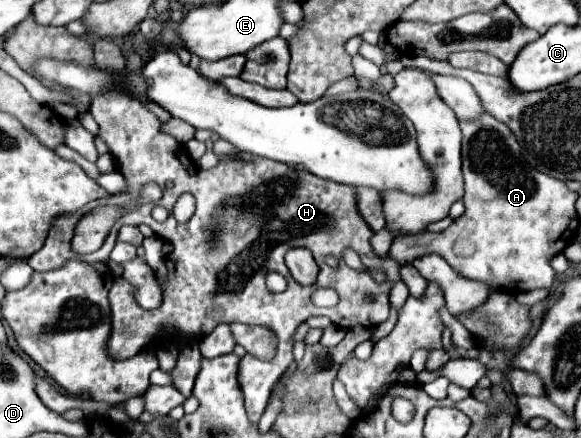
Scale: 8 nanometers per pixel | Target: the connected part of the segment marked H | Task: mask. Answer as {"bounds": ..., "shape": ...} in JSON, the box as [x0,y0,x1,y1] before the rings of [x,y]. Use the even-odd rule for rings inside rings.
{"bounds":[28,93,400,421],"shape":[[[110,93],[110,97],[94,97],[92,105],[90,105],[90,113],[92,117],[96,119],[96,123],[100,125],[100,137],[106,141],[106,145],[110,147],[110,153],[114,155],[116,163],[118,163],[118,171],[124,175],[124,179],[128,181],[128,193],[122,193],[122,195],[112,195],[112,197],[106,197],[106,199],[98,199],[98,201],[92,201],[90,205],[86,205],[80,213],[74,213],[74,215],[68,215],[68,217],[60,217],[54,227],[50,229],[50,235],[44,243],[44,247],[34,253],[34,257],[28,259],[28,265],[34,269],[34,271],[54,271],[54,269],[60,269],[66,261],[72,259],[72,251],[70,251],[70,242],[72,235],[74,235],[74,229],[78,225],[78,221],[88,215],[90,211],[94,211],[96,207],[102,207],[102,205],[118,205],[118,207],[126,207],[126,211],[122,213],[122,217],[112,225],[106,241],[100,249],[93,254],[89,254],[89,263],[104,262],[109,260],[110,253],[116,244],[116,235],[118,235],[118,229],[122,225],[140,225],[140,223],[146,223],[158,237],[166,239],[172,243],[174,247],[174,253],[170,253],[166,257],[166,267],[168,267],[168,277],[166,281],[158,281],[160,287],[162,287],[162,305],[152,309],[152,311],[146,311],[142,309],[138,303],[136,303],[136,297],[134,297],[134,285],[130,285],[128,281],[124,281],[123,277],[117,277],[113,281],[112,288],[110,289],[110,307],[112,307],[112,337],[110,337],[110,349],[108,353],[114,357],[114,359],[128,359],[128,357],[134,357],[136,353],[144,351],[144,347],[148,347],[148,343],[160,343],[162,339],[166,341],[166,333],[170,339],[174,341],[182,341],[182,339],[188,339],[188,341],[200,341],[204,339],[206,335],[210,335],[214,331],[214,327],[218,323],[246,323],[246,325],[262,325],[262,327],[268,327],[272,329],[276,335],[278,335],[278,353],[272,361],[261,361],[256,357],[252,357],[250,354],[246,354],[239,363],[238,368],[238,382],[242,391],[244,391],[244,399],[246,399],[246,413],[250,417],[250,421],[254,421],[254,417],[260,417],[264,407],[266,407],[266,401],[272,393],[272,389],[276,387],[280,375],[288,369],[288,365],[292,363],[292,335],[296,331],[296,327],[300,323],[304,323],[308,317],[312,315],[326,315],[330,317],[330,321],[338,327],[354,327],[354,325],[362,325],[366,329],[372,329],[374,325],[382,323],[388,319],[388,291],[390,291],[390,285],[386,281],[382,283],[376,283],[372,273],[374,271],[382,271],[384,267],[378,269],[378,265],[386,265],[388,269],[394,267],[396,269],[396,279],[400,279],[398,275],[398,265],[394,265],[394,261],[390,261],[388,257],[386,259],[378,259],[370,247],[370,237],[372,237],[372,231],[368,229],[366,223],[362,223],[358,211],[356,211],[356,201],[354,201],[354,189],[350,185],[342,185],[342,183],[336,183],[336,181],[328,181],[328,179],[322,179],[322,177],[316,177],[312,173],[306,173],[306,171],[298,171],[286,163],[276,163],[276,161],[270,161],[270,159],[254,159],[250,163],[244,163],[244,161],[220,161],[214,169],[210,171],[204,171],[200,169],[188,155],[186,155],[186,149],[184,145],[180,145],[174,137],[170,135],[164,135],[160,133],[160,121],[154,117],[154,113],[150,113],[146,109],[144,103],[140,101],[134,101],[134,97],[122,97],[122,93]],[[166,181],[172,181],[174,187],[172,189],[166,189],[164,183]],[[146,183],[158,183],[162,187],[162,199],[158,203],[146,203],[146,205],[138,205],[136,207],[136,199],[140,197],[142,193],[142,187]],[[182,193],[190,193],[194,195],[196,199],[196,213],[192,215],[192,219],[188,223],[178,223],[174,219],[174,215],[170,215],[164,223],[156,223],[152,217],[150,217],[150,211],[154,205],[162,205],[166,207],[168,211],[172,211],[174,203],[178,201],[178,197]],[[240,211],[250,211],[250,223],[252,223],[252,229],[242,237],[234,237],[232,235],[232,227],[236,223],[236,219],[242,215]],[[294,247],[304,247],[304,249],[310,249],[318,267],[320,267],[320,275],[318,275],[318,281],[316,285],[310,285],[310,287],[302,287],[298,285],[286,263],[284,263],[284,255],[286,251],[294,249]],[[346,247],[352,247],[362,263],[364,263],[364,271],[354,271],[350,269],[346,263],[340,263],[338,261],[338,267],[330,267],[326,265],[326,255],[334,255],[340,259],[342,251]],[[270,271],[276,271],[280,275],[284,275],[284,279],[288,281],[288,287],[286,291],[282,293],[272,293],[268,291],[266,287],[266,275]],[[314,287],[316,289],[324,289],[324,287],[330,287],[338,293],[336,287],[342,287],[342,295],[338,305],[336,307],[316,307],[312,303],[312,293],[314,293]],[[366,293],[372,293],[374,295],[374,301],[368,303],[364,301],[364,295]],[[350,295],[354,297],[354,301],[360,301],[360,303],[352,303],[356,305],[356,309],[352,309],[350,313]]]}

